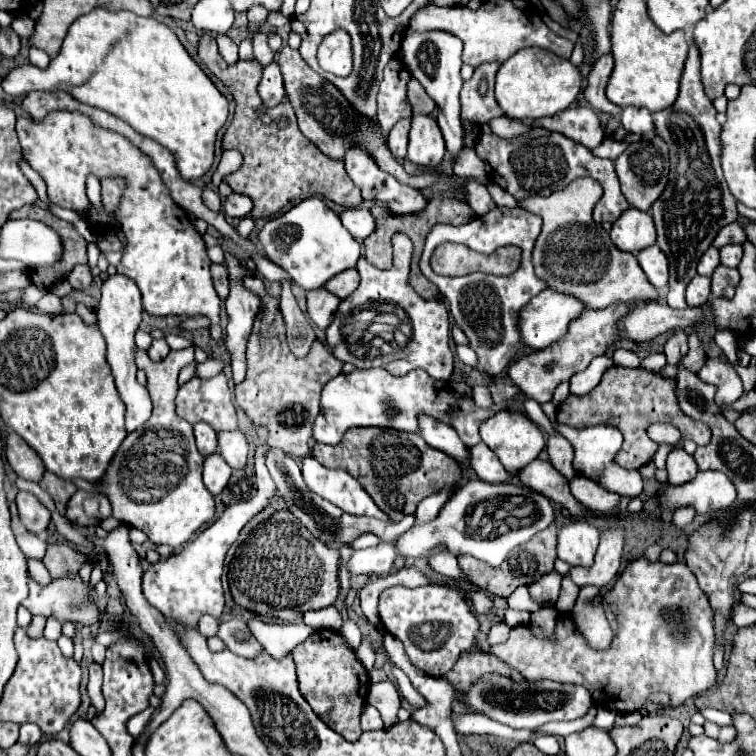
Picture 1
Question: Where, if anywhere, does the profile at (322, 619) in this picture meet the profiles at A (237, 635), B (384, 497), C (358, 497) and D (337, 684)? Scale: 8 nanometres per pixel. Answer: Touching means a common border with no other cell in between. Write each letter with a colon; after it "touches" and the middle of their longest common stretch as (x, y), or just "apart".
A: apart
B: apart
C: apart
D: touches (329, 628)

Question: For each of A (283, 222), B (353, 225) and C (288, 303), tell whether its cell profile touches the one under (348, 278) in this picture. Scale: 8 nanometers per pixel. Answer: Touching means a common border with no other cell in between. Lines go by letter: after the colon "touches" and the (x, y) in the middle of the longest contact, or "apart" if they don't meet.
A: touches (338, 273)
B: apart
C: apart

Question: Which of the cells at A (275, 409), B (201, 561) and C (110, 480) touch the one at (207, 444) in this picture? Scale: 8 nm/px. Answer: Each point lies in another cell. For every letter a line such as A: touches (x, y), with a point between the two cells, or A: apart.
A: apart
B: apart
C: touches (195, 442)

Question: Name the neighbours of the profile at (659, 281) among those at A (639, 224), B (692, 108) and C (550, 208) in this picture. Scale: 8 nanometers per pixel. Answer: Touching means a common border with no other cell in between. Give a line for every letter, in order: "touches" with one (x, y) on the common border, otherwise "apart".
A: touches (646, 247)
B: touches (667, 262)
C: touches (646, 275)

